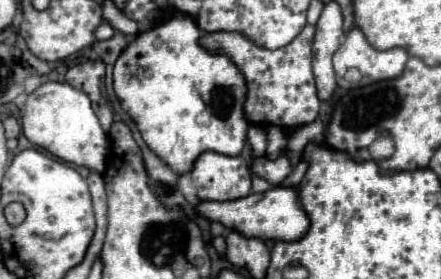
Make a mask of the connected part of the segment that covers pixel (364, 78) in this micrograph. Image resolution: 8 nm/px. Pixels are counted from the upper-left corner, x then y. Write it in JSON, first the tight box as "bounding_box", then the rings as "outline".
{"bounding_box":[333,26,409,88],"outline":[[[355,26],[351,32],[347,32],[343,44],[339,46],[339,50],[333,56],[333,68],[335,68],[335,76],[337,76],[337,84],[341,88],[359,88],[359,86],[367,86],[379,80],[389,80],[389,78],[397,78],[401,76],[405,62],[409,60],[409,54],[403,48],[391,48],[391,50],[375,50],[363,36],[363,32]]]}

